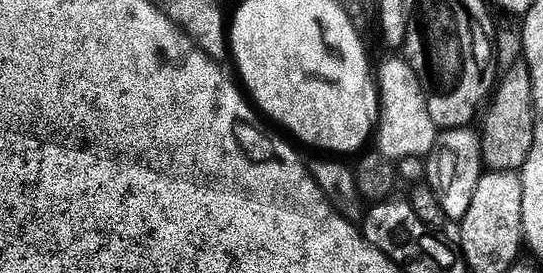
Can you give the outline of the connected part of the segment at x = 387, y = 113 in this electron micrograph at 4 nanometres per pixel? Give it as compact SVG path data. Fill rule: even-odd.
M398 58L383 64L381 70L378 70L376 83L381 98L381 113L376 130L377 151L394 162L408 158L428 157L440 129L430 116L428 101L417 73L405 59Z

